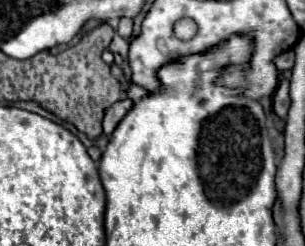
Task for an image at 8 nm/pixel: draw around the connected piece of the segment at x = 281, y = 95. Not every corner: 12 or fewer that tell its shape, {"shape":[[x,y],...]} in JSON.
{"shape":[[289,81],[273,93],[273,111],[285,119],[289,109]]}

